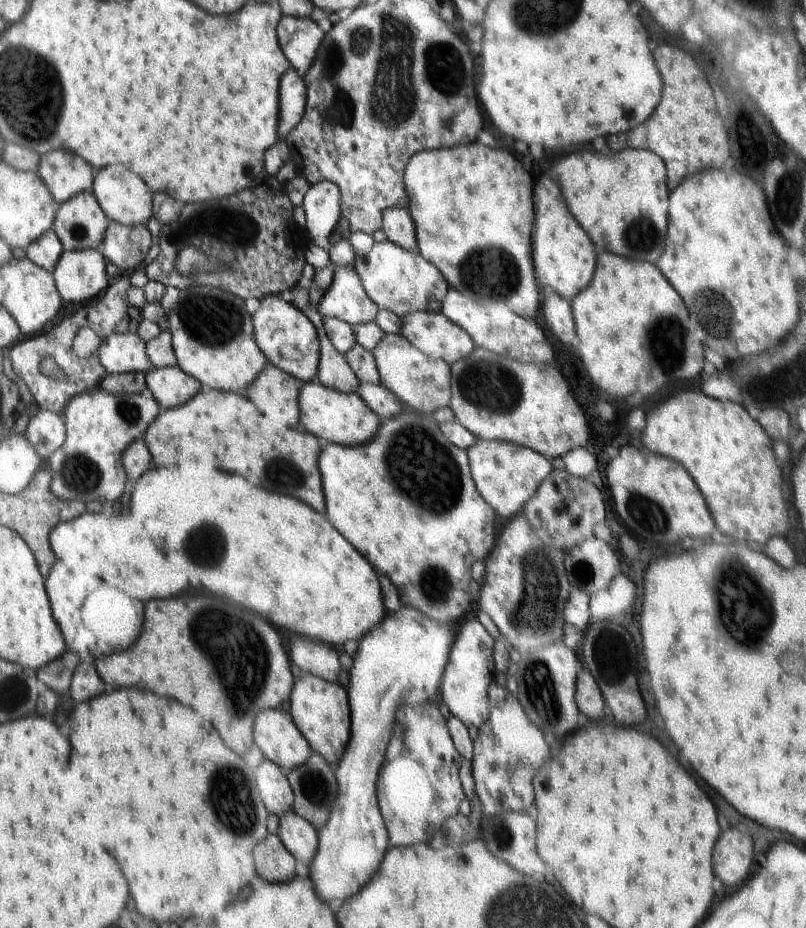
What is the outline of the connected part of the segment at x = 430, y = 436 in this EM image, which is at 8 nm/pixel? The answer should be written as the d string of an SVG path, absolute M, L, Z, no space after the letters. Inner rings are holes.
M404 407L402 412L394 418L388 418L380 423L380 430L376 432L376 438L372 438L368 444L360 446L342 446L341 444L325 441L324 438L319 440L320 456L318 457L318 468L322 477L322 486L325 498L325 517L332 522L332 526L344 536L348 542L374 567L382 576L395 586L400 597L400 602L408 608L416 608L422 614L428 614L430 620L436 624L446 624L452 626L464 612L468 610L470 604L470 592L468 586L472 584L471 578L472 564L478 560L484 562L491 550L497 543L496 536L496 511L480 496L474 481L472 480L468 456L465 450L456 448L454 444L448 442L448 439L438 430L438 422L433 416L418 413L412 408Z

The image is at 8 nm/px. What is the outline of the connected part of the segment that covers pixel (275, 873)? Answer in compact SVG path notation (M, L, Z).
M271 833L258 844L254 854L258 862L258 874L267 881L290 882L302 872L294 856L286 850L280 838Z

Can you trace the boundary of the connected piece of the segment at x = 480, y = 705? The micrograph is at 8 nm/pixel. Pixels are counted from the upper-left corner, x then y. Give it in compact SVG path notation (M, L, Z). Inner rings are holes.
M474 618L461 623L456 630L452 648L448 654L448 664L442 676L439 695L448 706L453 716L467 727L480 728L488 720L488 688L496 673L493 655L494 640L484 629L484 626Z

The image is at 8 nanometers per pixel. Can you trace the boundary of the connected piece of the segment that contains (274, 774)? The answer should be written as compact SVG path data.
M264 759L254 771L258 794L266 810L278 816L292 812L294 794L285 772L268 759Z

